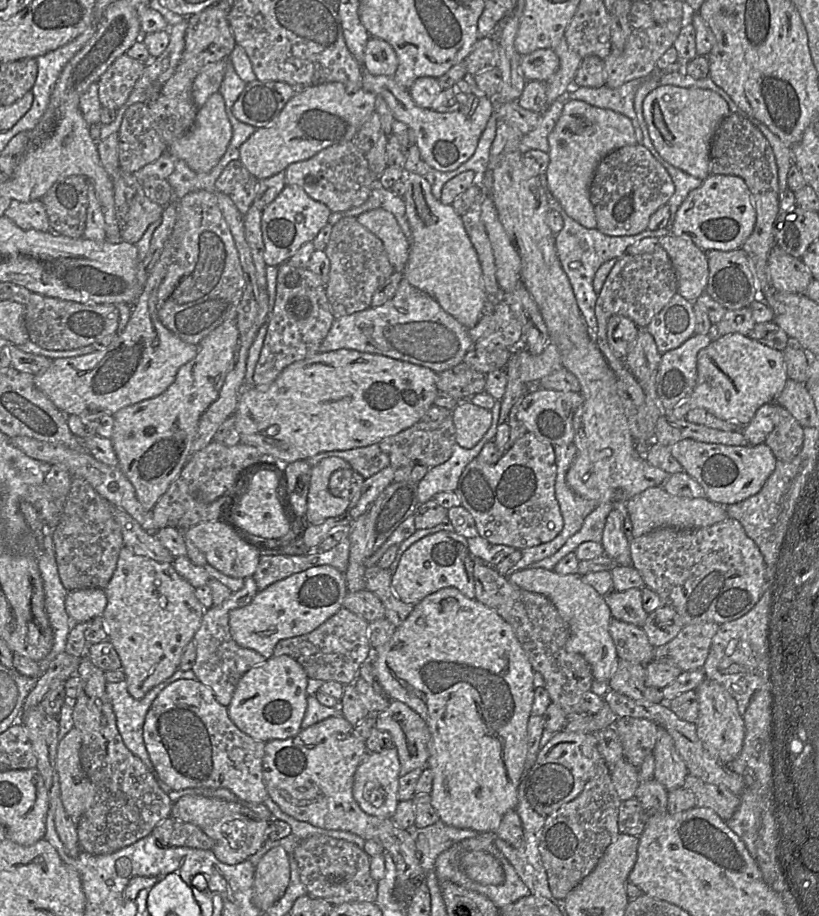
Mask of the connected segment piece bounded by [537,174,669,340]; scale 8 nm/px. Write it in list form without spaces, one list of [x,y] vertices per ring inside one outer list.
[[[545,174],[538,175],[537,177],[539,179],[542,189],[546,194],[549,208],[559,212],[563,218],[564,226],[561,231],[555,234],[555,246],[557,254],[570,280],[577,300],[577,304],[588,326],[590,336],[593,340],[595,340],[597,331],[595,305],[598,298],[598,294],[595,292],[593,288],[593,280],[597,270],[600,268],[602,264],[611,259],[623,259],[623,257],[627,256],[626,250],[630,245],[640,241],[643,238],[661,238],[663,236],[666,236],[669,233],[669,229],[647,229],[639,234],[630,236],[610,236],[602,233],[598,228],[586,228],[577,221],[575,221],[573,218],[571,218],[562,208],[557,199],[555,199],[555,197],[549,190],[548,181]]]

